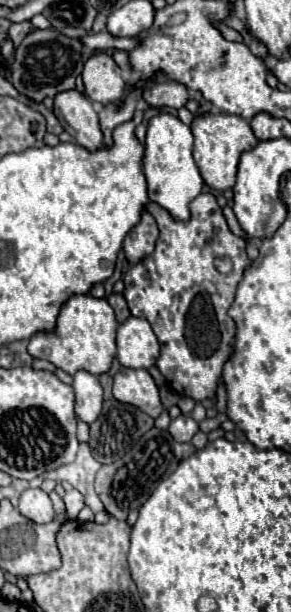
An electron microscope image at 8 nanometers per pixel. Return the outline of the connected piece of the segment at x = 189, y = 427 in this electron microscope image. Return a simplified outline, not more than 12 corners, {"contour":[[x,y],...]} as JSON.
{"contour":[[191,416],[171,420],[169,432],[177,442],[191,442],[199,424]]}

